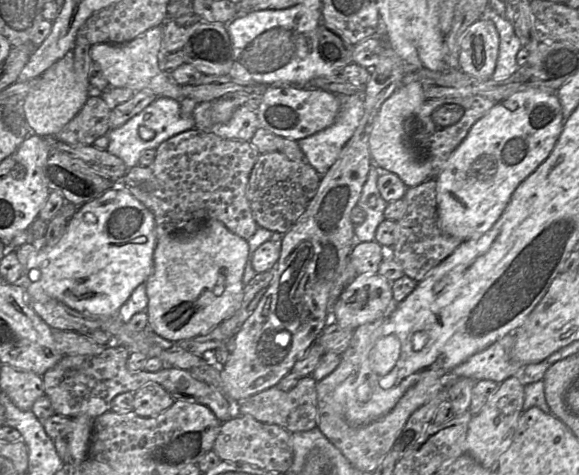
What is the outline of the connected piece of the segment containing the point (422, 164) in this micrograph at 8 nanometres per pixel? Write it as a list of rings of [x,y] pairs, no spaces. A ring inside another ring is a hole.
[[[414,80],[400,85],[381,106],[369,137],[372,161],[381,171],[396,174],[408,188],[417,186],[433,177],[431,162],[427,158],[418,157],[409,143],[411,137],[409,126],[426,100],[419,81]]]

